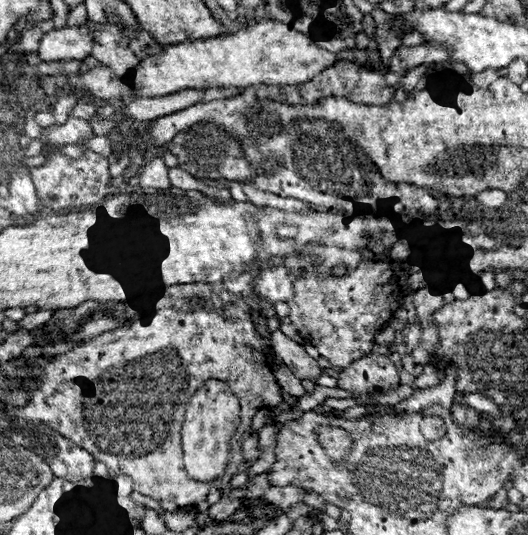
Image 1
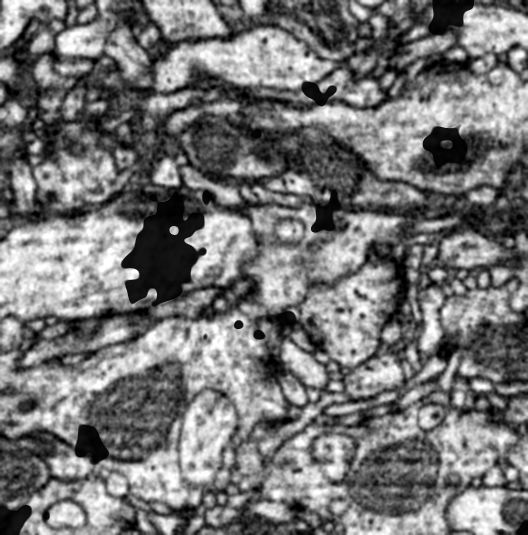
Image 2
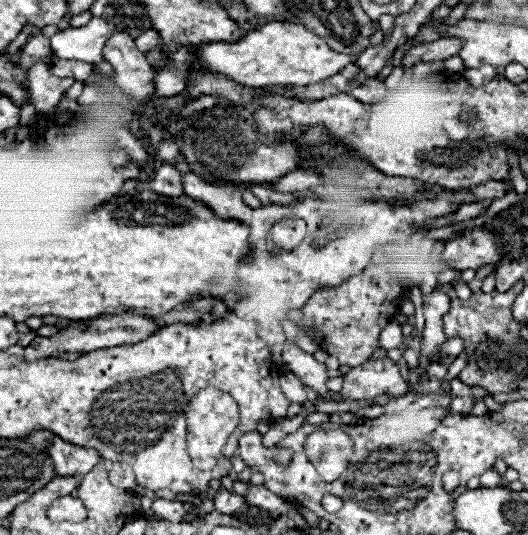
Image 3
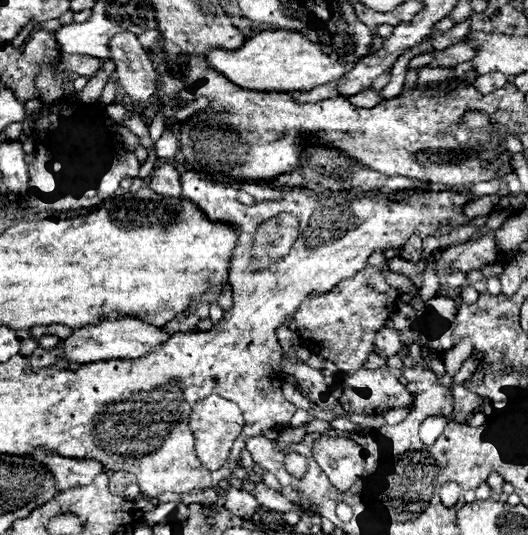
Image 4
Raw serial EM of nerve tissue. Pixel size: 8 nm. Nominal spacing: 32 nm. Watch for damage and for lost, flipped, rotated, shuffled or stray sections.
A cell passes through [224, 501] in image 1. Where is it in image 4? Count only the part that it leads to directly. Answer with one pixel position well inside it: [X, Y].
[243, 503]

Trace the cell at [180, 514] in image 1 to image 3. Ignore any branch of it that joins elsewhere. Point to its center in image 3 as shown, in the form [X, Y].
[169, 510]

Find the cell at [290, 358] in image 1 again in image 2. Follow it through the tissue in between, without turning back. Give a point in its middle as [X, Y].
[305, 367]

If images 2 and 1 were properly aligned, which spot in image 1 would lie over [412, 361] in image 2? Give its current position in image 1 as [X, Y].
[408, 367]

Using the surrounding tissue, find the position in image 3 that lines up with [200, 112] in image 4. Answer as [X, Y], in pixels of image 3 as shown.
[202, 112]

